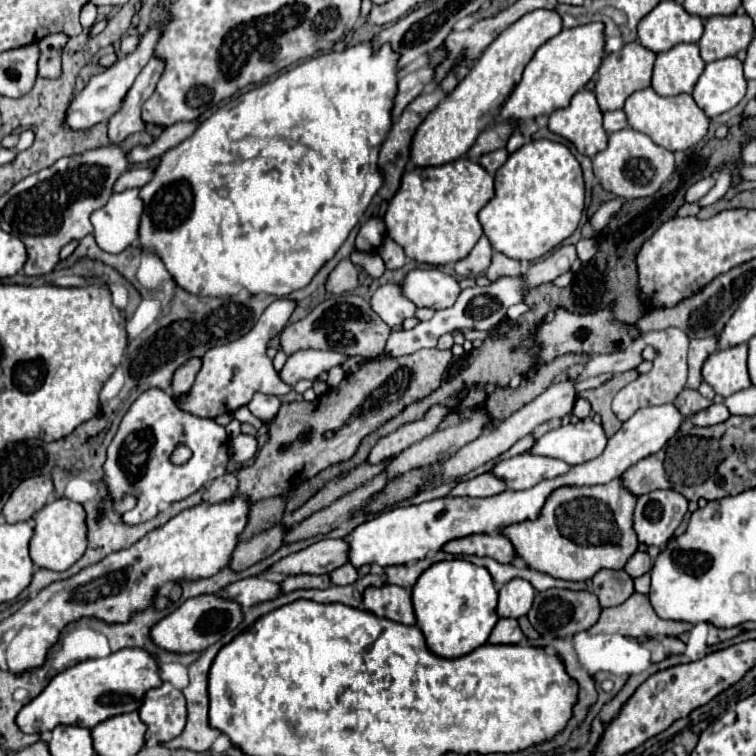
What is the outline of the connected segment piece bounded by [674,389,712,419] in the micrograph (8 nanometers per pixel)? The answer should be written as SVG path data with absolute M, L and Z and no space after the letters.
M684 389L684 391L674 399L674 405L676 405L678 411L688 419L688 417L696 415L698 411L704 411L706 407L710 407L712 401L706 399L706 397L702 397L698 391Z

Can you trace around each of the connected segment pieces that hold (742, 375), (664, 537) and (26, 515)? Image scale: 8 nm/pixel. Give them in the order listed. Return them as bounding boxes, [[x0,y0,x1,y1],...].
[[702,345,752,397],[634,491,688,547],[4,477,54,523]]

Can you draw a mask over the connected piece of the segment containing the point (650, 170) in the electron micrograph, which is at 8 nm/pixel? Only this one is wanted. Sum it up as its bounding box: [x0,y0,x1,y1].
[594,129,674,199]

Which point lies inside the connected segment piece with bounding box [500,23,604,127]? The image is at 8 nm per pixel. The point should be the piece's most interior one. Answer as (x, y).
(563, 65)

